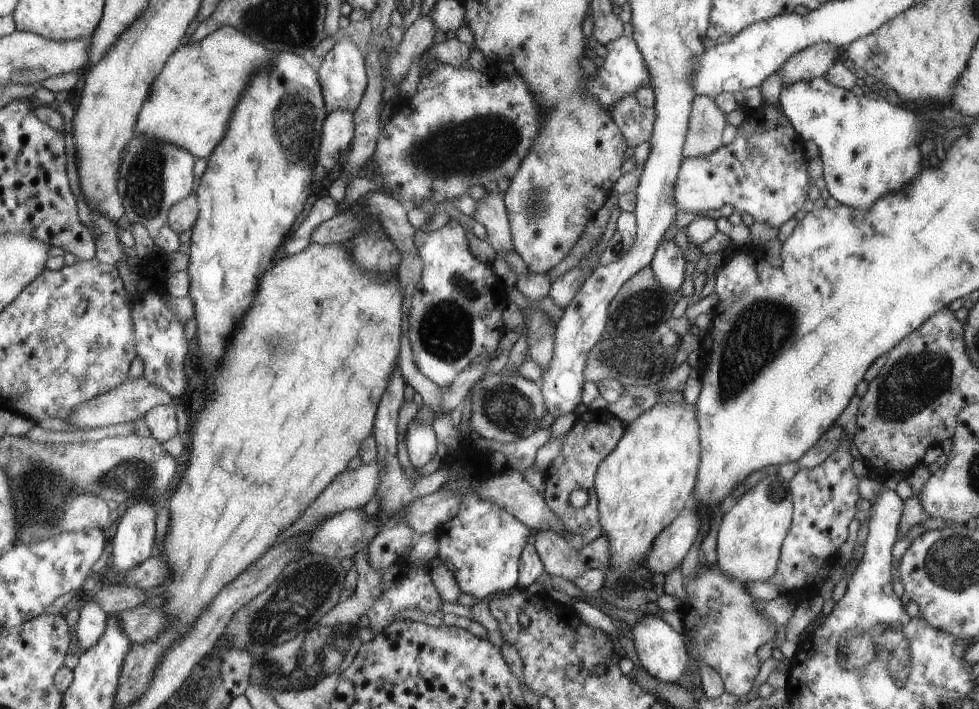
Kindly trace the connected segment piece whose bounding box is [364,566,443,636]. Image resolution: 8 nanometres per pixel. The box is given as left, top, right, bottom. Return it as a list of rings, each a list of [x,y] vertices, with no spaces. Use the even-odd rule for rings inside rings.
[[[417,566],[405,569],[400,584],[383,591],[364,614],[375,636],[382,632],[393,620],[393,614],[400,610],[419,608],[424,614],[433,614],[442,602],[430,578],[430,570],[425,574],[424,567]]]

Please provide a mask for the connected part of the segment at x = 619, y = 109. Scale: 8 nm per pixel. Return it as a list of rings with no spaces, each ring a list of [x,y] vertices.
[[[633,94],[615,103],[609,111],[626,140],[626,146],[636,147],[651,136],[655,120],[654,108],[642,107]]]

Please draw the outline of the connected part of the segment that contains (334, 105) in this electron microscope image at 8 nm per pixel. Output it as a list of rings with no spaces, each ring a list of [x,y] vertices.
[[[349,39],[340,40],[322,56],[320,67],[317,70],[318,79],[322,87],[322,97],[325,102],[326,112],[329,114],[335,109],[353,112],[363,98],[363,91],[367,84],[365,77],[365,62],[357,48]]]

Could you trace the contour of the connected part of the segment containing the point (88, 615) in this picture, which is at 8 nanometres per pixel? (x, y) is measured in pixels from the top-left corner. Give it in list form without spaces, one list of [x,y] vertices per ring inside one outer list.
[[[97,601],[91,602],[79,612],[75,634],[81,645],[82,653],[87,652],[107,630],[109,615]]]

